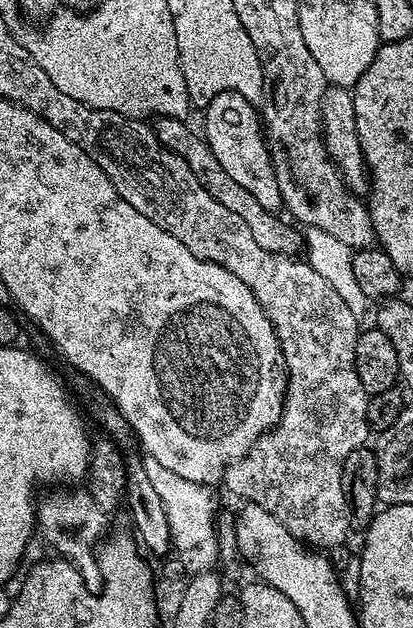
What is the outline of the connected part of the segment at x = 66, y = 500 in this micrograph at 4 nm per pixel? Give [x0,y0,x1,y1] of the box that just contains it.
[37,487,108,591]

